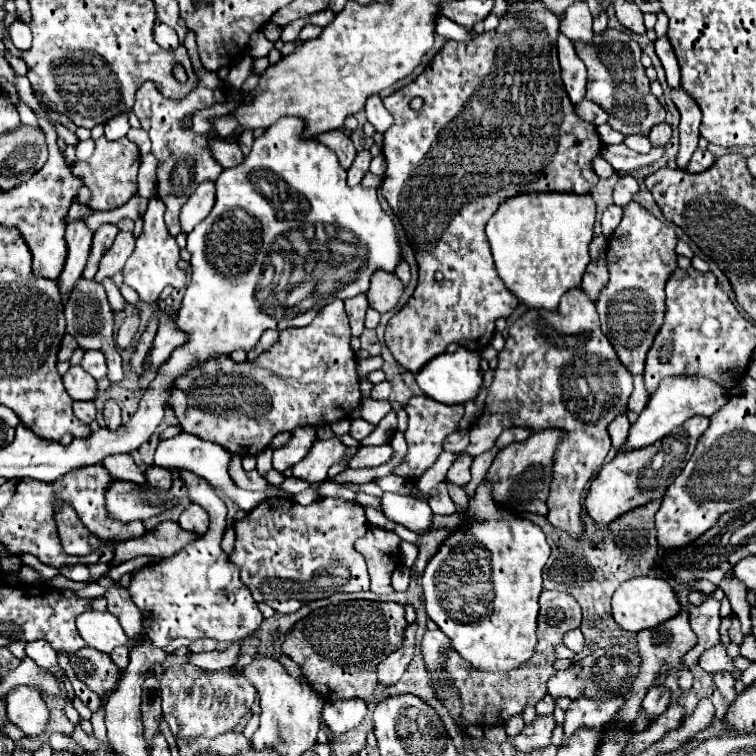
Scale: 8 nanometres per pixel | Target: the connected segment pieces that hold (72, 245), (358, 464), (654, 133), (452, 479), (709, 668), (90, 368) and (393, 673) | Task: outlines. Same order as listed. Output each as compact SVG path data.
M76 219L76 221L68 223L66 243L68 243L68 259L66 259L64 271L58 279L62 297L64 297L64 293L68 293L68 289L72 289L72 285L82 275L82 271L86 267L86 261L88 261L88 255L90 255L92 231L86 227L84 219Z
M388 443L378 445L378 447L360 447L360 451L350 461L350 467L352 469L378 467L378 465L384 465L388 459L392 459L392 455L394 455L394 451L392 451L392 447Z
M658 123L648 133L648 139L652 145L666 145L670 141L670 137L672 137L672 129L668 123Z
M460 455L458 461L448 469L446 481L464 487L470 481L470 465L472 465L472 457L468 455Z
M718 643L716 647L712 647L706 655L700 657L698 665L706 671L706 673L718 673L718 671L734 671L732 659L726 653L726 647L722 643Z
M86 351L82 359L82 369L88 371L94 379L106 377L106 361L104 361L102 351Z
M416 623L406 627L406 637L404 637L404 645L396 651L390 653L384 661L378 663L376 667L376 677L380 685L394 685L400 681L402 673L408 669L408 663L414 657L414 633L416 633Z

